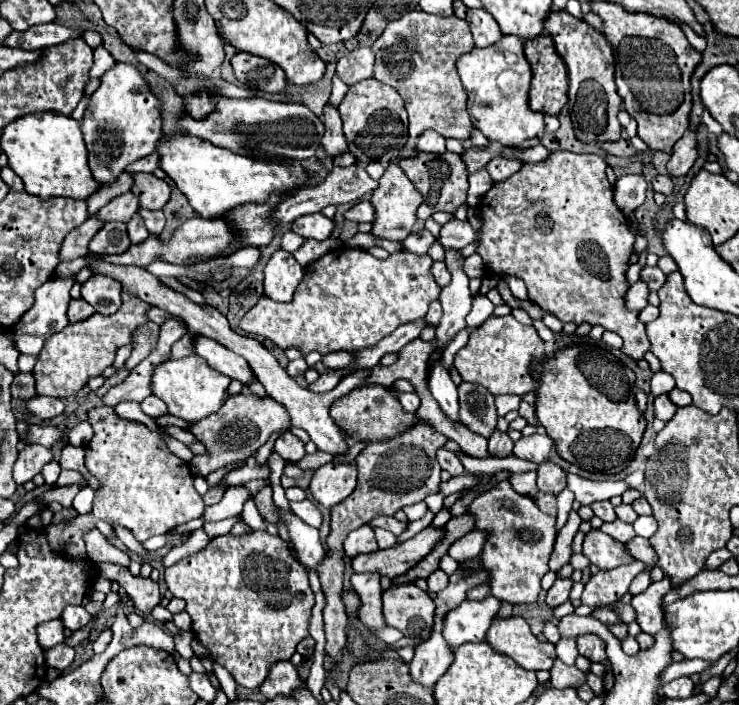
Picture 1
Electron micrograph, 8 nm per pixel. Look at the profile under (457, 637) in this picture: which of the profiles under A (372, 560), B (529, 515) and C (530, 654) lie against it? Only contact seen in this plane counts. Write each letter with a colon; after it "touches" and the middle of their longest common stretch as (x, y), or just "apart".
A: apart
B: touches (496, 597)
C: touches (489, 628)

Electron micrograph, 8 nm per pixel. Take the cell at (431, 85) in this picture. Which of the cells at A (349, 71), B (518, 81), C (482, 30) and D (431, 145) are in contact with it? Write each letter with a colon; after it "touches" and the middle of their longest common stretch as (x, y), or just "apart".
A: touches (374, 60)
B: touches (463, 86)
C: touches (470, 32)
D: touches (426, 132)

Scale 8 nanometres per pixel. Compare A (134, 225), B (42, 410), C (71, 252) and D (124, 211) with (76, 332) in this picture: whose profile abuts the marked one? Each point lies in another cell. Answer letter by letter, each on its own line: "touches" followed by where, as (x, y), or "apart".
A: apart
B: touches (48, 396)
C: apart
D: apart

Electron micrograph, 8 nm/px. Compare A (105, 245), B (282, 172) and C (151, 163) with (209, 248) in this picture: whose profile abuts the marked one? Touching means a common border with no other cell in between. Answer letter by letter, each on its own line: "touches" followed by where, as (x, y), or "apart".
A: touches (115, 253)
B: touches (208, 218)
C: apart

